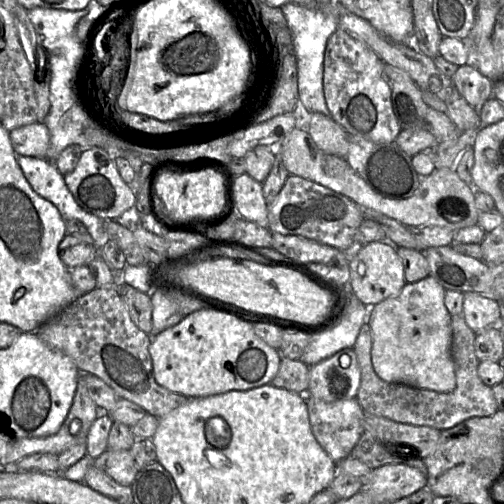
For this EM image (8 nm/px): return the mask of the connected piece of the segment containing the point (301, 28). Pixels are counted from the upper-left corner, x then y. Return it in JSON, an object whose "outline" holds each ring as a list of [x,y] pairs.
{"outline":[[[286,3],[281,7],[292,34],[294,54],[298,65],[298,102],[299,114],[307,112],[319,112],[330,116],[327,107],[324,89],[324,53],[331,35],[339,27],[334,13],[320,9],[309,9],[295,3]]]}

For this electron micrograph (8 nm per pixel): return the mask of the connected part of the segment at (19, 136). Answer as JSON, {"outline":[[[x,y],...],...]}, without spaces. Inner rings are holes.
{"outline":[[[34,123],[14,129],[9,132],[9,136],[17,156],[45,159],[50,136],[44,123]]]}

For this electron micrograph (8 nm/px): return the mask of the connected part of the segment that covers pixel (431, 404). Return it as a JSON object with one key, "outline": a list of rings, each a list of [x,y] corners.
{"outline":[[[463,315],[451,316],[451,326],[451,354],[454,361],[456,386],[451,392],[439,393],[383,381],[375,373],[372,365],[372,331],[370,325],[364,323],[353,346],[361,371],[360,386],[356,398],[363,411],[395,422],[428,426],[440,431],[452,428],[473,417],[488,417],[496,413],[498,408],[492,388],[482,382],[477,372],[479,360],[474,349],[476,333],[468,327]]]}

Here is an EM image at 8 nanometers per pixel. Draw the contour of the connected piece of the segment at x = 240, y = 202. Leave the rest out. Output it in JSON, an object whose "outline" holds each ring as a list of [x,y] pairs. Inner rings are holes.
{"outline":[[[248,173],[233,176],[233,197],[238,217],[267,225],[269,206],[263,195],[262,183]]]}

